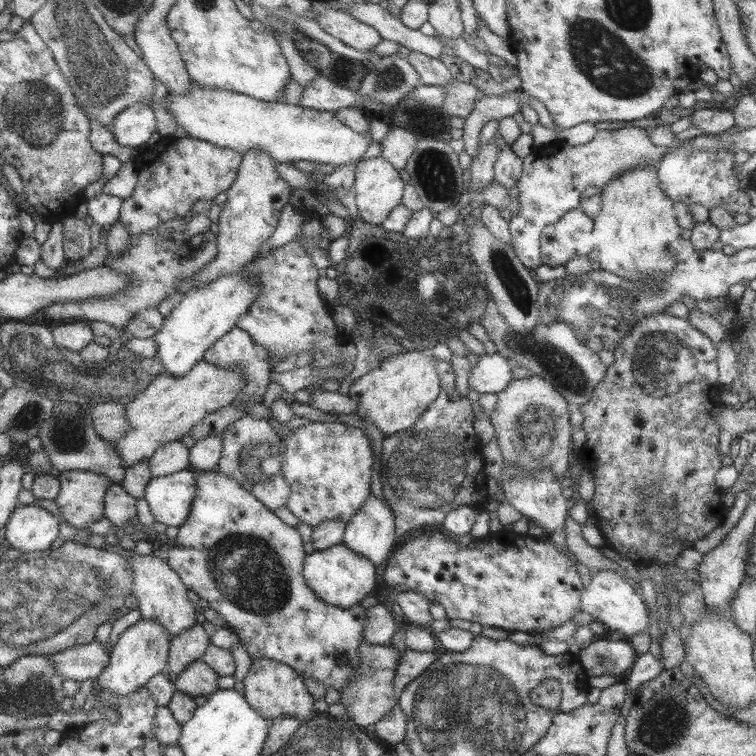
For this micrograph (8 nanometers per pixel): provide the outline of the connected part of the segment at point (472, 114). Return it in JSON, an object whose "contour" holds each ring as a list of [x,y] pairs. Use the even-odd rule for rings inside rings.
{"contour":[[[510,89],[507,93],[491,97],[480,96],[463,119],[461,140],[465,153],[473,158],[481,150],[479,136],[485,122],[511,116],[520,110],[520,105],[526,98],[527,95],[519,89]]]}

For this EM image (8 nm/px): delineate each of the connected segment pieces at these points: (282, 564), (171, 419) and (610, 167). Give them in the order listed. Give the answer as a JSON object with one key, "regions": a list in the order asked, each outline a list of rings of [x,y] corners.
{"regions":[[[[216,470],[195,473],[198,492],[186,523],[178,527],[175,544],[167,552],[167,564],[180,577],[187,590],[203,598],[209,608],[223,619],[224,626],[237,635],[253,659],[270,658],[286,664],[300,675],[319,679],[325,686],[338,692],[350,683],[358,664],[358,644],[363,642],[362,632],[367,609],[359,605],[349,609],[325,604],[314,589],[301,576],[305,552],[301,550],[301,534],[297,528],[287,525],[250,492],[243,489],[233,477],[223,476]]],[[[204,358],[198,360],[182,377],[161,372],[131,401],[124,406],[128,430],[113,448],[120,454],[122,468],[151,455],[161,447],[189,432],[206,415],[231,405],[244,387],[242,372],[237,367],[219,367],[209,364]]],[[[638,128],[599,130],[593,140],[580,146],[568,146],[560,141],[536,146],[522,158],[522,173],[517,179],[517,212],[510,214],[508,231],[510,247],[516,259],[529,270],[536,269],[540,259],[540,236],[545,226],[555,224],[567,211],[579,207],[581,192],[587,186],[603,187],[610,178],[623,169],[637,165],[655,165],[671,148],[654,146],[649,141],[649,131]]]]}

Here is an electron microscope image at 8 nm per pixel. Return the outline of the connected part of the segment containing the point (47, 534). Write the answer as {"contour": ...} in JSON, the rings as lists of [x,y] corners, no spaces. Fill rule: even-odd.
{"contour":[[[37,504],[19,505],[5,530],[9,548],[23,553],[49,550],[61,538],[59,520]]]}

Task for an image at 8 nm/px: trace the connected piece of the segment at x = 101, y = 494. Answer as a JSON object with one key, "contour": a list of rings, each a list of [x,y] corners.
{"contour":[[[65,471],[59,478],[61,492],[54,501],[65,522],[78,532],[103,517],[105,491],[110,481],[98,473]]]}

